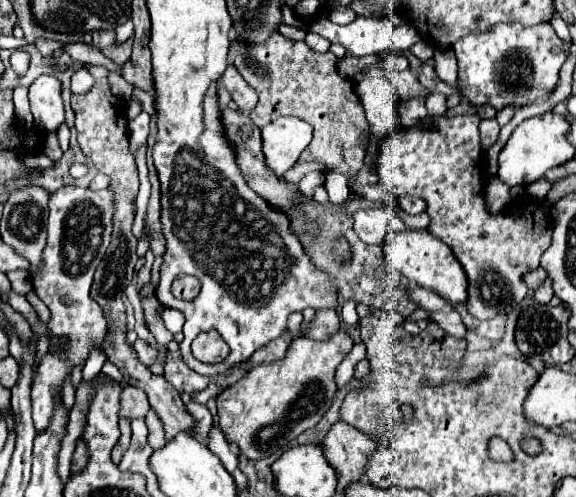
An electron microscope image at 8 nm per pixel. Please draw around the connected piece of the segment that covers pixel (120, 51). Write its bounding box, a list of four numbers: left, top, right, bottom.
[102,38,132,64]

